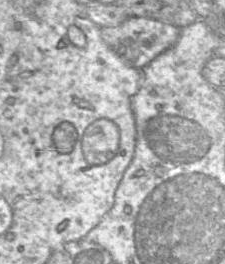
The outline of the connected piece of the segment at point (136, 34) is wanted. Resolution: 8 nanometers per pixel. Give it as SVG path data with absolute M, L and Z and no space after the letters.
M129 17L114 27L101 27L106 44L125 62L142 69L158 55L172 47L180 36L181 28L146 17Z

